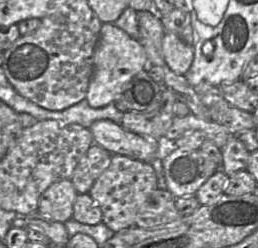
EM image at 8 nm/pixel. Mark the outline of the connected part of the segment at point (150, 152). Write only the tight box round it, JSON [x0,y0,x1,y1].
[89,119,157,162]

